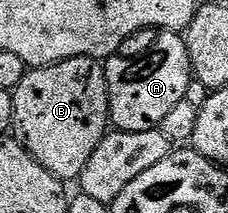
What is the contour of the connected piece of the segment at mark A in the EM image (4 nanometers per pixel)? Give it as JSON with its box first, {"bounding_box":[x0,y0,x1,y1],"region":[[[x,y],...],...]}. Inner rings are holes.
{"bounding_box":[105,30,192,133],"region":[[[163,30],[139,59],[111,57],[105,60],[110,98],[110,121],[119,131],[144,133],[161,128],[165,115],[188,93],[192,81],[185,38],[177,31]]]}

